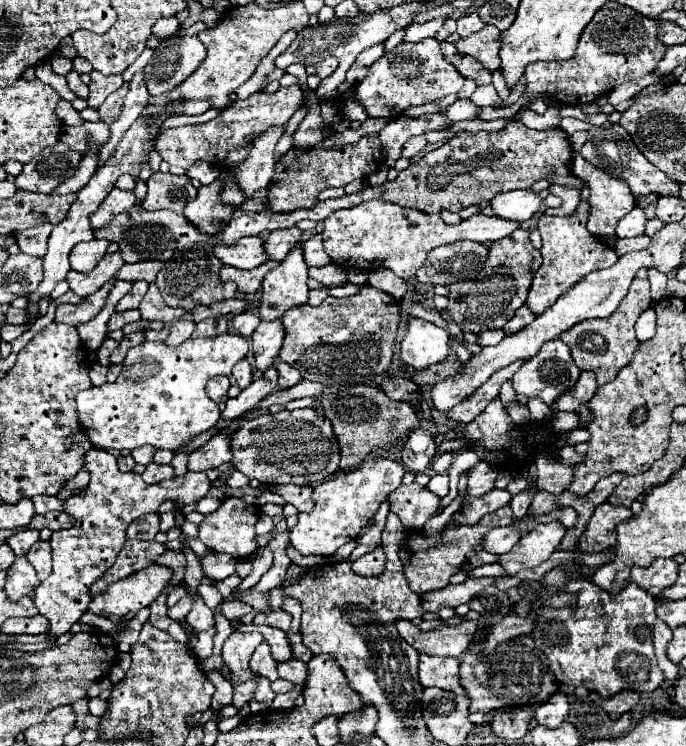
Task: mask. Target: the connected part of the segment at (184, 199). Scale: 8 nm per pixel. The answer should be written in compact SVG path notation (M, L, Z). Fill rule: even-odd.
M155 172L147 180L147 198L143 200L145 210L171 210L183 212L183 206L193 200L197 188L187 176L173 176Z

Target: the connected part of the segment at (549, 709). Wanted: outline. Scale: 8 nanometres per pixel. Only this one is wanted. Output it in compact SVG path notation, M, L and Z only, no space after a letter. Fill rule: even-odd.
M557 692L557 694L553 694L545 704L541 704L541 706L535 710L535 720L537 720L539 724L543 724L543 726L557 728L557 726L561 726L563 720L567 720L567 714L569 714L567 694Z

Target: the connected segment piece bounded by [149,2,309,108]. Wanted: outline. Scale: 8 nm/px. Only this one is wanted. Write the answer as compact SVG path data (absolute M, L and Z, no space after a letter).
M255 2L247 4L243 12L233 10L231 14L225 14L223 20L199 34L199 40L207 46L207 58L203 64L181 84L169 90L161 96L151 96L149 104L165 104L167 100L185 98L185 100L209 100L211 106L223 108L229 104L229 94L237 90L243 82L247 82L253 74L261 58L269 54L269 50L277 44L277 40L289 32L297 30L301 32L307 26L309 14L303 6L303 2L293 2L289 6L279 6L273 10L259 8Z

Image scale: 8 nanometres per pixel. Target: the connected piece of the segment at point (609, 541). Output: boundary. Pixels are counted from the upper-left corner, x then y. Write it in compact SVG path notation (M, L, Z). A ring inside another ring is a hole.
M603 504L597 506L595 514L591 516L591 522L579 540L581 552L603 552L607 548L613 548L617 544L617 524L627 522L627 518L633 518L633 512L625 506L611 506Z

